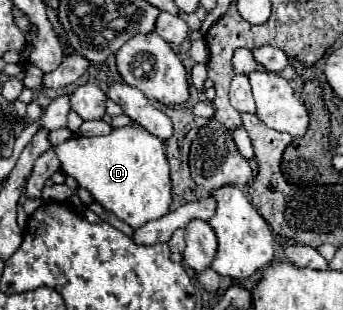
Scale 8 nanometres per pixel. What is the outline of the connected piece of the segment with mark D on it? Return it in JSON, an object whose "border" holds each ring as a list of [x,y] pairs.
{"border":[[[139,124],[113,128],[107,136],[71,136],[53,148],[61,162],[61,172],[73,176],[81,188],[87,188],[95,202],[113,212],[133,230],[149,220],[169,212],[171,178],[165,144]]]}

